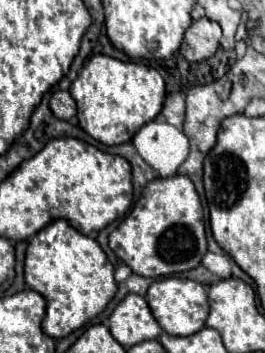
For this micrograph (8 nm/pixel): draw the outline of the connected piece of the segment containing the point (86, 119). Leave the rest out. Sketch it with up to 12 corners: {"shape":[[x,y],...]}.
{"shape":[[90,57],[72,83],[80,127],[108,147],[160,113],[154,67]]}

